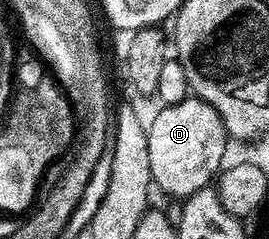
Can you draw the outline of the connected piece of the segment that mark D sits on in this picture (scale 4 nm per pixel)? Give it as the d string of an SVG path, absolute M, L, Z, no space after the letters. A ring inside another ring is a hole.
M188 95L176 105L163 105L160 110L149 121L147 129L151 179L158 192L160 189L171 197L184 199L216 180L229 144L227 129L221 123L221 115L217 115L209 103L194 95Z

